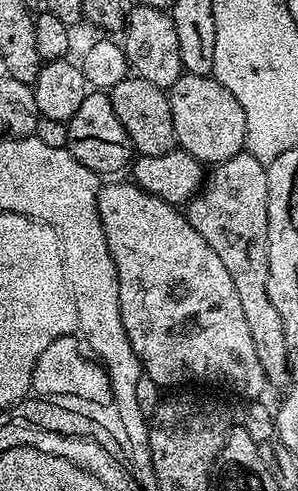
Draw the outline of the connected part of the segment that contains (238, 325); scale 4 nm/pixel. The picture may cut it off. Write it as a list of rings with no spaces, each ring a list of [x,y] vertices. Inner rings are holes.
[[[120,180],[109,181],[112,182],[109,186],[108,183],[101,185],[98,199],[100,219],[106,232],[106,244],[110,248],[108,257],[114,260],[114,266],[118,268],[118,300],[122,312],[122,324],[126,336],[138,356],[141,371],[161,388],[176,386],[179,382],[217,382],[220,386],[229,386],[234,393],[241,394],[244,398],[252,398],[248,400],[259,399],[256,397],[263,392],[264,386],[269,385],[269,380],[262,372],[262,363],[258,360],[258,352],[254,352],[254,336],[250,336],[250,327],[246,324],[246,316],[242,313],[242,304],[245,299],[240,295],[241,287],[236,279],[230,276],[230,272],[226,272],[226,268],[218,258],[218,252],[214,252],[214,248],[210,248],[210,244],[206,244],[206,240],[202,240],[202,236],[198,236],[198,232],[194,232],[187,217],[177,207],[171,206],[166,200],[162,200],[150,192],[146,192],[131,180],[116,181]]]

